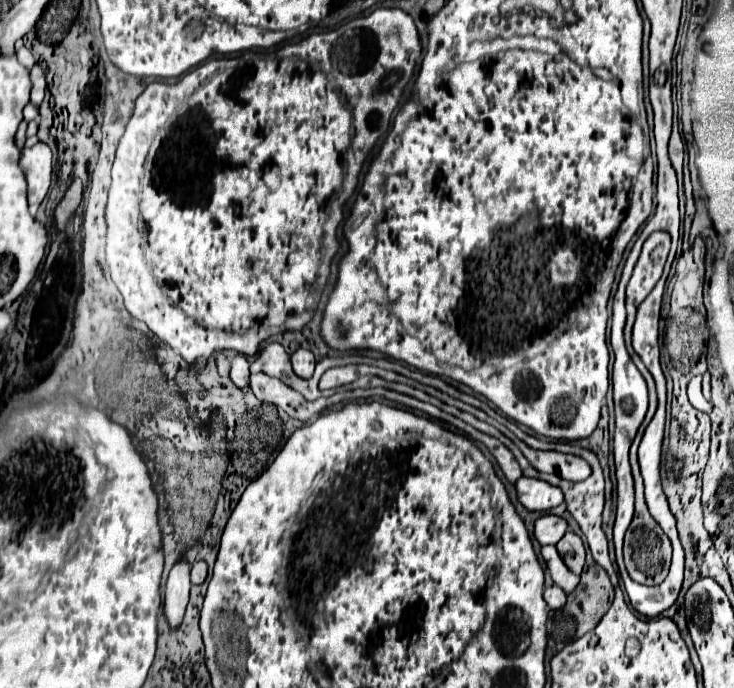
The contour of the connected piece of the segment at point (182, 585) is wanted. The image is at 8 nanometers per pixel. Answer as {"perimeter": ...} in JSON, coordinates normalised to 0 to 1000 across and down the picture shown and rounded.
{"perimeter":[[[245,811],[229,837],[226,846],[226,866],[223,866],[223,890],[229,898],[229,907],[234,913],[245,910],[253,878],[256,878],[256,860],[259,860],[259,817]]]}

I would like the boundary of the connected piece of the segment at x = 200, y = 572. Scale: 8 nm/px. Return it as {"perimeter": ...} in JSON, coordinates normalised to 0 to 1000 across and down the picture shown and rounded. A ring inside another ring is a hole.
{"perimeter":[[[278,814],[264,817],[262,820],[262,849],[275,849],[281,843],[281,831],[283,831],[283,826],[281,826]]]}

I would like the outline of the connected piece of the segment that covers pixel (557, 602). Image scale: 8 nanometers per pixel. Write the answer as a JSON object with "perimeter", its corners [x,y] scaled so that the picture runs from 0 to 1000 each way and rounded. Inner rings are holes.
{"perimeter":[[[749,852],[749,855],[741,858],[741,872],[744,872],[747,884],[760,887],[760,884],[768,881],[768,875],[771,875],[771,863],[768,863],[768,858],[760,855],[760,852]]]}

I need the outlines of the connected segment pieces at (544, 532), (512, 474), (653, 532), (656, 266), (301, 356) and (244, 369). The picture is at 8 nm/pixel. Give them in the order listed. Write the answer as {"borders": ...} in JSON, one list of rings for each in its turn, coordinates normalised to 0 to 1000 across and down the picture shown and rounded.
{"borders":[[[[736,750],[728,759],[728,782],[741,794],[741,791],[757,791],[768,773],[774,770],[774,762],[763,750]]],[[[657,631],[657,645],[670,657],[670,663],[676,666],[676,672],[678,672],[678,677],[687,686],[687,692],[689,692],[692,701],[703,701],[711,692],[706,672],[700,669],[698,657],[689,648],[684,648],[676,637],[670,637],[665,631]]],[[[869,712],[869,718],[866,718],[866,744],[864,744],[861,762],[858,762],[858,767],[853,770],[853,779],[850,779],[853,828],[856,828],[858,840],[869,849],[880,849],[880,852],[899,849],[905,843],[905,834],[910,834],[913,808],[916,808],[913,785],[902,773],[902,767],[891,759],[891,753],[886,750],[886,744],[880,738],[880,730],[877,730],[877,718]]],[[[891,337],[877,352],[875,369],[853,419],[853,451],[856,451],[853,480],[864,471],[866,451],[875,442],[875,436],[888,424],[888,419],[899,407],[910,363],[913,363],[913,340],[907,337]]],[[[403,509],[398,515],[398,535],[401,535],[403,547],[422,549],[428,544],[428,532],[431,532],[431,520],[422,509]]],[[[319,517],[316,520],[316,532],[313,532],[313,552],[324,564],[332,564],[332,561],[338,561],[338,547],[341,547],[338,523],[332,517]]]]}

